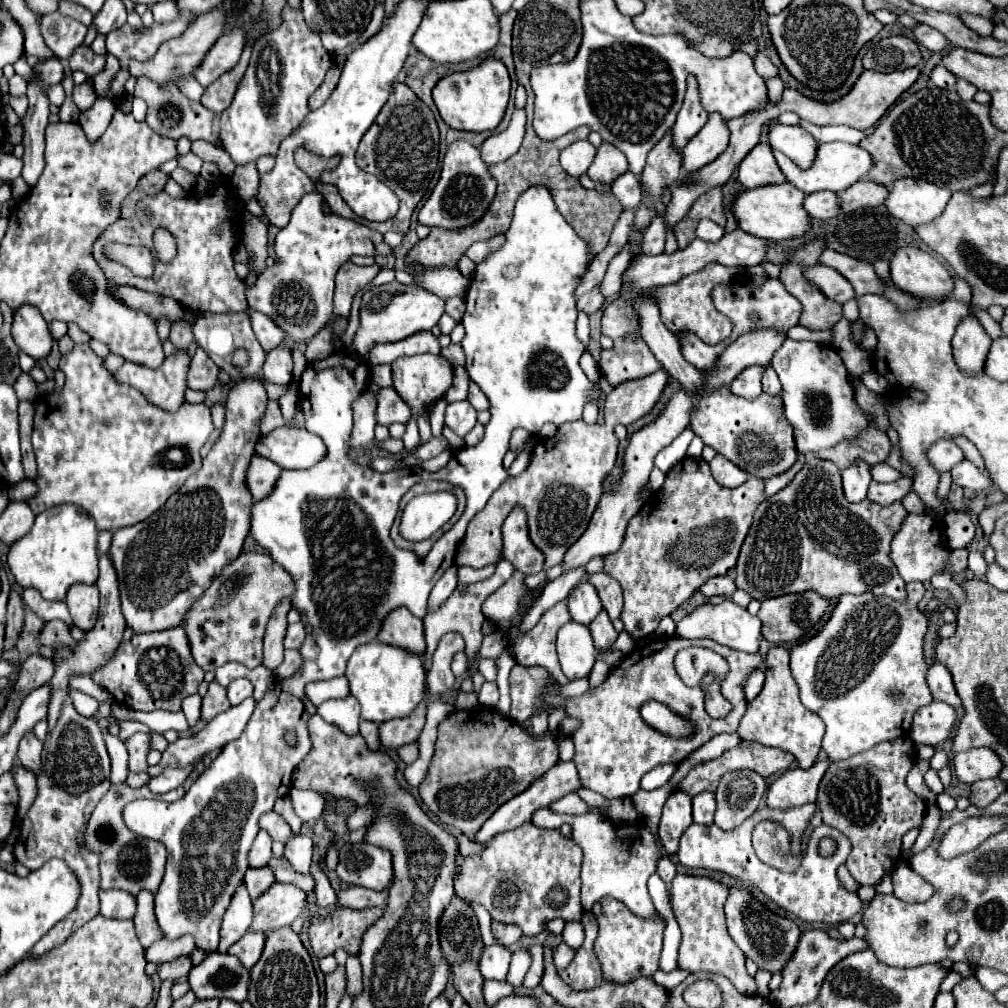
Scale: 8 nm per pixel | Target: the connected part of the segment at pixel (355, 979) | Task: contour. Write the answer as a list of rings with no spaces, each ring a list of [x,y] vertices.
[[[348,956],[346,973],[346,991],[350,996],[356,996],[356,990],[360,990],[360,962],[358,956]]]

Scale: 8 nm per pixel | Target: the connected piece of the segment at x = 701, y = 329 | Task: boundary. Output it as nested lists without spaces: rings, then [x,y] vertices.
[[[712,264],[696,274],[690,274],[688,278],[682,278],[675,284],[656,286],[656,297],[660,312],[662,312],[664,326],[668,326],[668,330],[672,330],[674,334],[692,332],[706,344],[718,344],[724,338],[728,338],[732,332],[732,322],[728,322],[728,318],[716,310],[716,306],[712,302],[712,288],[720,282],[730,282],[734,274],[744,274],[743,270]]]

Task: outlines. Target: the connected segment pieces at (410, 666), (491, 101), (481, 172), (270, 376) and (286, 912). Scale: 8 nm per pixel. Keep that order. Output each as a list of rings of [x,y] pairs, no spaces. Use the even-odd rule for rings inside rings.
[[[378,640],[354,650],[348,660],[346,678],[350,680],[352,696],[356,696],[362,706],[362,718],[376,724],[410,716],[426,696],[426,672],[422,660],[416,658],[416,654],[396,650],[396,646],[384,646]]]
[[[488,58],[472,70],[444,76],[436,84],[436,90],[432,92],[432,96],[442,120],[450,128],[466,130],[466,132],[494,130],[504,118],[504,112],[510,100],[510,76],[506,66],[500,60]]]
[[[456,140],[448,146],[448,152],[442,162],[442,174],[432,190],[430,198],[418,212],[418,222],[422,226],[438,226],[444,230],[460,230],[476,224],[486,210],[490,208],[496,196],[496,180],[488,170],[488,164],[480,158],[478,148],[464,140]]]
[[[278,346],[276,350],[266,354],[266,362],[262,366],[264,378],[274,384],[288,384],[292,380],[292,356],[290,350]]]
[[[274,882],[254,900],[252,932],[268,932],[272,928],[290,926],[302,912],[304,892],[294,884]]]

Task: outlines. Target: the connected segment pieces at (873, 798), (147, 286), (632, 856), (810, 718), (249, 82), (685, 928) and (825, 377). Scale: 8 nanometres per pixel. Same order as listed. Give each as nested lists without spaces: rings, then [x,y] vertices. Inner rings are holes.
[[[896,738],[890,742],[880,742],[870,750],[864,750],[864,754],[832,762],[820,782],[820,792],[816,800],[816,806],[820,810],[820,820],[850,838],[852,854],[848,856],[846,866],[860,886],[876,886],[882,880],[882,876],[898,864],[902,836],[910,828],[918,828],[924,820],[926,802],[906,786],[906,776],[914,760],[916,760],[914,742],[910,738]]]
[[[222,180],[218,186],[214,186],[210,194],[208,192],[206,194],[194,194],[194,192],[190,192],[188,196],[172,198],[170,194],[160,192],[160,194],[154,194],[154,196],[146,196],[146,198],[142,198],[136,204],[136,214],[130,220],[116,220],[102,236],[96,238],[96,242],[92,246],[92,256],[98,262],[98,266],[102,268],[104,276],[108,280],[112,280],[114,284],[136,286],[136,288],[146,290],[146,292],[154,292],[154,294],[160,294],[160,296],[174,298],[180,306],[192,310],[194,314],[204,314],[204,312],[214,312],[214,314],[242,312],[242,310],[248,308],[248,304],[246,304],[246,296],[244,296],[244,282],[232,272],[232,252],[236,248],[236,230],[234,228],[242,220],[244,212],[246,212],[246,206],[240,204],[234,198],[228,180]],[[146,210],[152,212],[152,220],[146,220],[146,214],[144,214]],[[156,228],[166,228],[176,238],[176,250],[178,252],[176,252],[176,256],[170,262],[160,262],[158,256],[156,256],[156,250],[154,250],[154,244],[152,244],[152,234],[154,234]],[[110,240],[120,242],[120,244],[142,244],[142,246],[148,246],[150,252],[152,252],[152,256],[154,256],[154,262],[156,262],[156,270],[154,270],[152,278],[138,278],[138,276],[132,274],[132,270],[124,268],[122,264],[110,262],[102,254],[104,244],[110,242]]]
[[[548,808],[536,810],[532,815],[532,823],[544,830],[560,828],[564,822],[572,826],[572,839],[583,851],[582,861],[582,906],[584,910],[592,910],[592,904],[604,896],[614,896],[624,902],[636,916],[652,918],[656,916],[656,908],[648,894],[646,882],[656,872],[656,864],[662,858],[662,850],[656,842],[656,836],[648,826],[624,824],[625,828],[639,828],[632,837],[621,838],[621,825],[616,826],[608,816],[602,814],[582,814],[582,816],[566,816],[552,814]]]
[[[772,646],[766,654],[766,684],[762,692],[748,704],[746,714],[740,718],[738,734],[742,740],[748,742],[760,742],[764,746],[782,748],[790,752],[798,768],[810,768],[822,748],[822,736],[824,736],[824,722],[810,712],[798,698],[798,686],[792,678],[790,666],[788,666],[788,650],[784,646]]]
[[[286,4],[280,26],[268,30],[254,44],[250,64],[238,84],[234,100],[218,116],[222,146],[232,160],[236,164],[248,164],[264,154],[276,156],[280,142],[308,116],[308,98],[324,82],[332,64],[332,54],[324,50],[318,32],[306,24],[302,10]]]
[[[680,874],[672,880],[670,906],[682,932],[678,968],[688,970],[690,974],[698,974],[698,972],[722,974],[736,986],[738,992],[752,996],[756,994],[756,982],[746,972],[746,958],[742,950],[734,944],[726,928],[726,920],[724,920],[726,898],[728,898],[728,888],[720,882],[708,878],[696,878],[696,876],[680,876]]]
[[[786,340],[774,354],[772,368],[782,382],[782,400],[788,422],[794,426],[796,448],[800,454],[814,454],[844,440],[854,440],[870,424],[854,400],[848,370],[840,354],[828,344]]]

